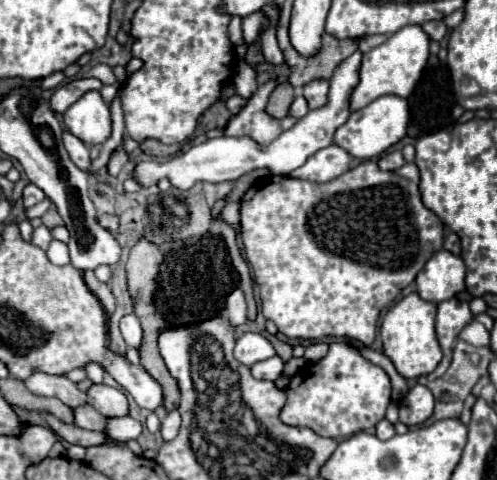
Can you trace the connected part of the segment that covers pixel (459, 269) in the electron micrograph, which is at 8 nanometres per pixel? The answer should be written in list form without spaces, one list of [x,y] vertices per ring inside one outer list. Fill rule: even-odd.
[[[447,250],[435,252],[417,274],[417,292],[423,300],[439,304],[465,290],[465,264]]]

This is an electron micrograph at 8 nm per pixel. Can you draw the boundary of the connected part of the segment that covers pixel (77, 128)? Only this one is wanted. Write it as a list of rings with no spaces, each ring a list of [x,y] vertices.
[[[97,90],[81,96],[63,114],[63,122],[67,130],[87,146],[103,144],[111,136],[111,110]]]

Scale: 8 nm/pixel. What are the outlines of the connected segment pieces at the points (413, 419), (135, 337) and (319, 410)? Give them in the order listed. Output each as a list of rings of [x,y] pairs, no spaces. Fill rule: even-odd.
[[[415,384],[407,396],[399,402],[399,420],[407,426],[423,424],[433,414],[433,394],[429,394],[429,388]]]
[[[125,314],[119,322],[119,328],[129,346],[135,346],[135,348],[141,346],[141,326],[135,314]]]
[[[329,344],[329,352],[319,362],[297,372],[287,386],[287,402],[279,418],[289,426],[311,428],[319,436],[335,440],[349,438],[357,432],[375,428],[391,402],[391,382],[381,366],[371,364],[361,352],[347,344]]]

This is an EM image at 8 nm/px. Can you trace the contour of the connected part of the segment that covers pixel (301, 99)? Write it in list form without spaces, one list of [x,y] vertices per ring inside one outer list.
[[[297,92],[297,94],[295,94],[295,100],[293,100],[291,108],[289,108],[289,116],[303,118],[307,112],[309,112],[309,108],[307,108],[307,100],[305,100],[305,96],[303,96],[301,92]]]

